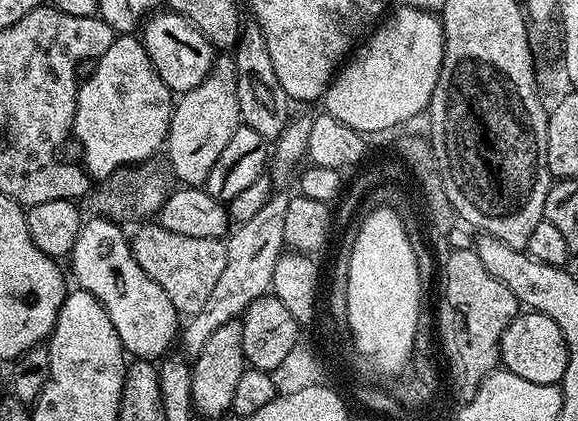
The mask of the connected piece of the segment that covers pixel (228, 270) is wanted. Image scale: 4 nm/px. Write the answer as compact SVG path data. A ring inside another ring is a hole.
M274 190L267 202L263 202L263 207L255 213L255 218L236 225L228 233L225 240L227 266L223 266L223 274L220 275L219 282L215 282L215 290L211 290L207 306L203 306L199 314L188 317L179 332L180 343L183 342L189 347L190 357L197 357L199 350L207 346L211 334L215 334L219 326L237 320L247 310L247 306L255 302L255 298L266 295L272 289L275 262L282 256L286 247L283 222L287 219L290 199L290 193Z

